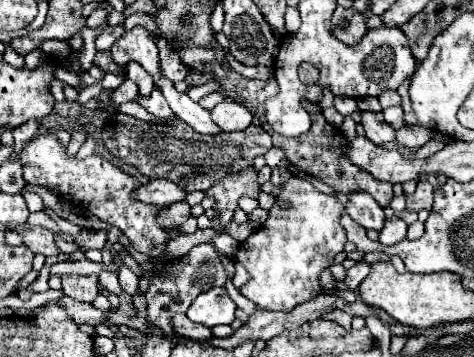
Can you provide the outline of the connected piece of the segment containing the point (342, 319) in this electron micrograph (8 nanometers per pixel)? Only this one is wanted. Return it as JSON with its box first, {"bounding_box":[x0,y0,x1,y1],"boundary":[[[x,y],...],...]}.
{"bounding_box":[324,309,352,327],"boundary":[[[336,309],[336,311],[330,311],[330,313],[326,313],[326,315],[324,315],[324,319],[336,321],[336,323],[338,323],[338,325],[342,325],[342,327],[350,327],[350,321],[352,321],[352,317],[350,317],[348,313],[340,311],[340,309]]]}

